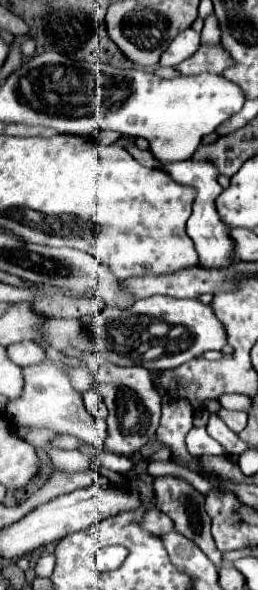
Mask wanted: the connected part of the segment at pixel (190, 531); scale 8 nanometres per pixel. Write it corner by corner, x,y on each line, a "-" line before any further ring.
157,477
155,483
155,499
157,499
157,507
167,513
171,517
171,521
175,523
175,531
177,533
183,533
185,537
189,537
191,541
195,541
199,545
199,549
217,565
221,567
223,563
223,553
219,553
219,549
215,547
215,541
213,541
213,535
211,535
211,523
209,523
209,517
205,513
205,497
195,491
189,483
185,483
183,479
177,479
177,477

